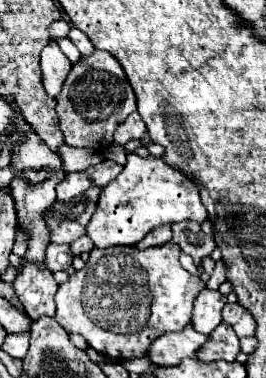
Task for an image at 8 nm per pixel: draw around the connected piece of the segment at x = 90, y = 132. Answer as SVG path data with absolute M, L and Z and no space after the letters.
M93 51L81 57L69 71L61 93L57 95L59 129L69 147L87 147L103 151L113 143L113 133L135 111L135 93L119 65L119 61L107 51Z

